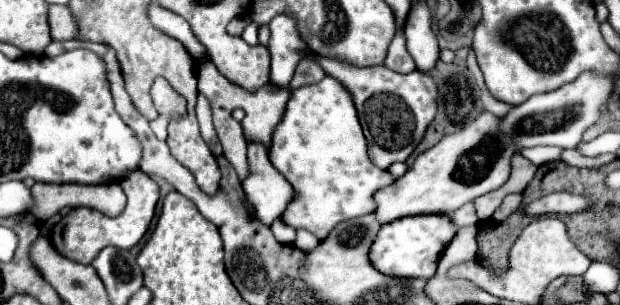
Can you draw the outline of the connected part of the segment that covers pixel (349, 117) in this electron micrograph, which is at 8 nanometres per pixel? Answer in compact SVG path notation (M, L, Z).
M328 75L320 83L304 85L292 93L286 105L284 119L280 121L272 137L270 161L292 183L294 191L298 191L296 199L286 207L282 215L284 221L294 229L308 229L318 239L324 239L324 235L328 235L328 231L332 231L332 227L336 227L336 223L340 221L372 213L372 195L378 189L394 183L392 175L384 169L378 169L366 153L366 139L358 121L352 93Z

